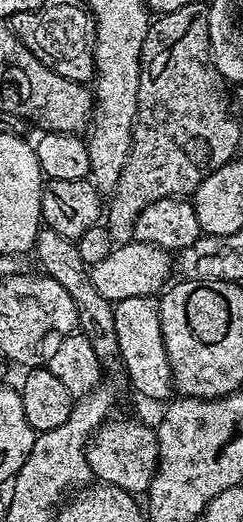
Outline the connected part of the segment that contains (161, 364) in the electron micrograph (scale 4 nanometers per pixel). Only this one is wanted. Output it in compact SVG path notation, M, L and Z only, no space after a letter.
M156 296L122 298L113 303L112 309L126 380L132 383L132 388L138 395L145 396L148 400L167 401L173 395L174 389L170 358L166 358L166 342L162 342L159 299Z

